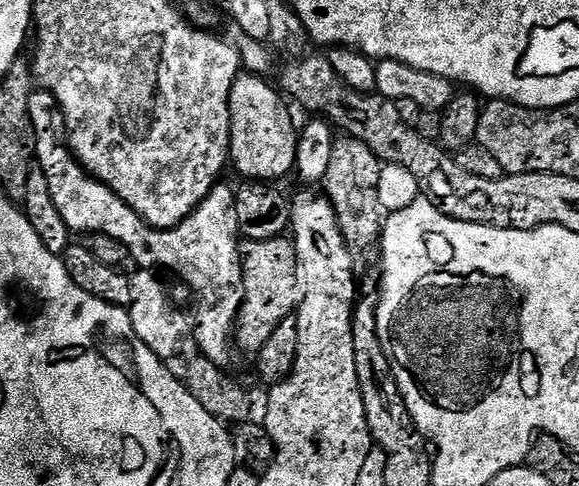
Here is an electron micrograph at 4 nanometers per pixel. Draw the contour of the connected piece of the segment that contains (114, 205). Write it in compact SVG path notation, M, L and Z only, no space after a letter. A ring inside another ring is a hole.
M40 88L32 94L30 114L36 133L35 165L46 176L46 182L50 184L50 196L54 196L54 204L73 235L110 236L125 246L133 263L140 262L136 264L144 268L169 266L188 286L196 282L196 258L192 255L196 250L196 242L209 241L211 250L218 254L226 251L229 246L230 258L218 259L216 270L228 278L243 281L242 238L238 233L236 190L233 187L213 185L211 192L196 205L196 211L189 218L182 220L179 226L174 226L171 230L158 230L139 218L112 189L103 186L77 162L68 144L64 111L60 109L56 97L49 90Z

